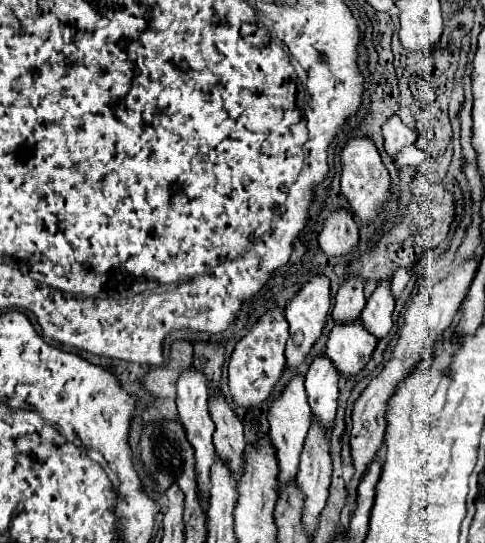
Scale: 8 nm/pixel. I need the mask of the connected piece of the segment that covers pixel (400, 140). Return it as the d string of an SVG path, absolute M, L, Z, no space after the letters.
M391 117L385 125L383 125L383 137L385 137L385 151L389 153L389 157L395 161L397 155L409 147L417 143L417 131L405 127L401 123L399 117Z

